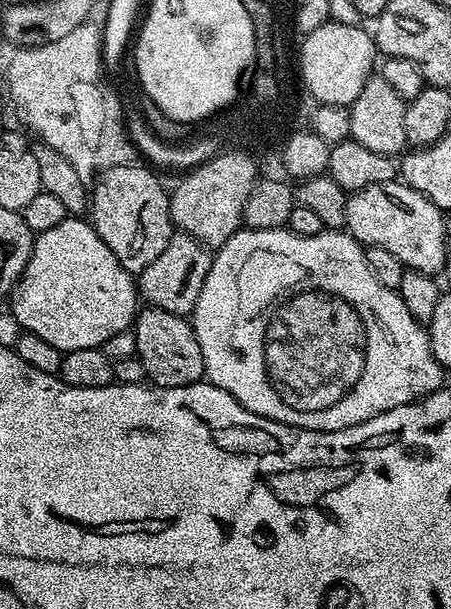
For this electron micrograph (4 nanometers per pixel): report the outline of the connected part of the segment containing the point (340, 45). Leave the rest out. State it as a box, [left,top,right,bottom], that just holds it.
[297,22,376,108]

